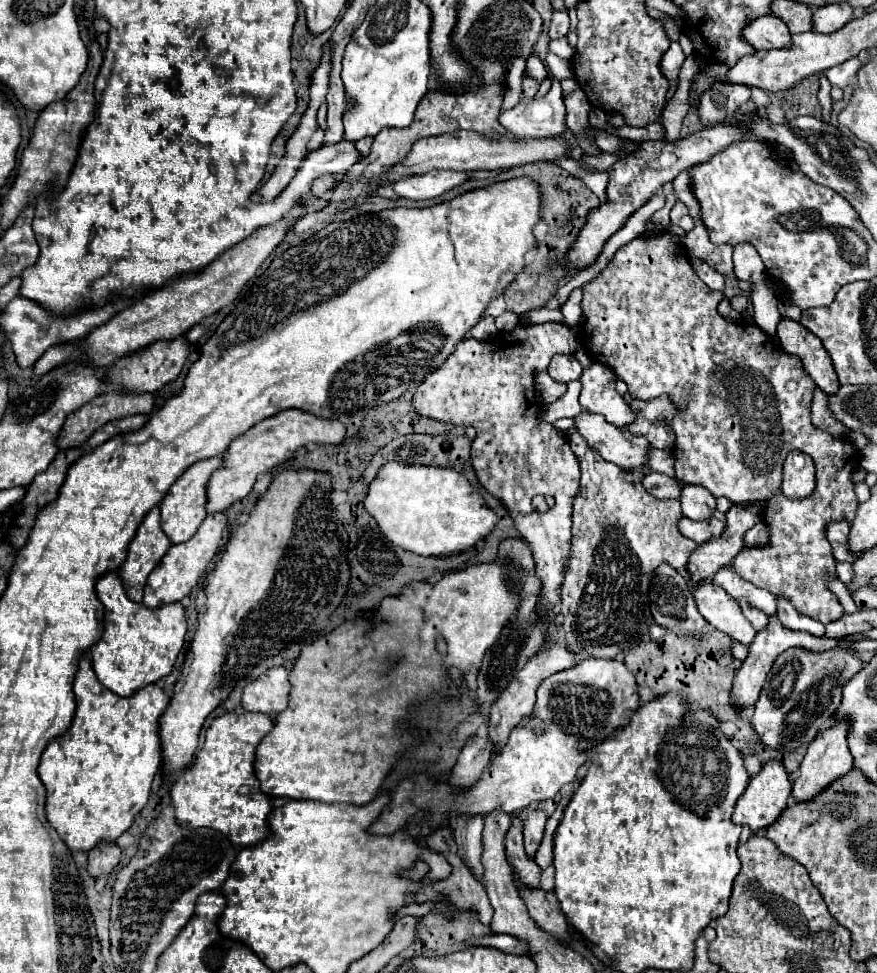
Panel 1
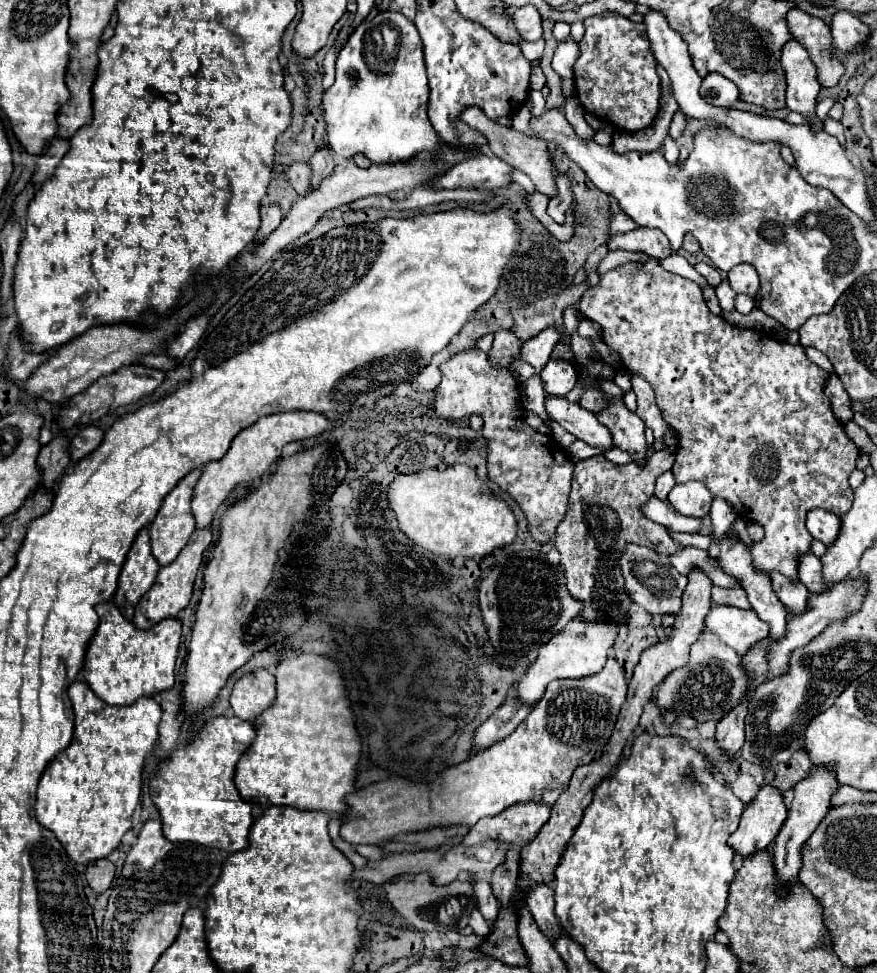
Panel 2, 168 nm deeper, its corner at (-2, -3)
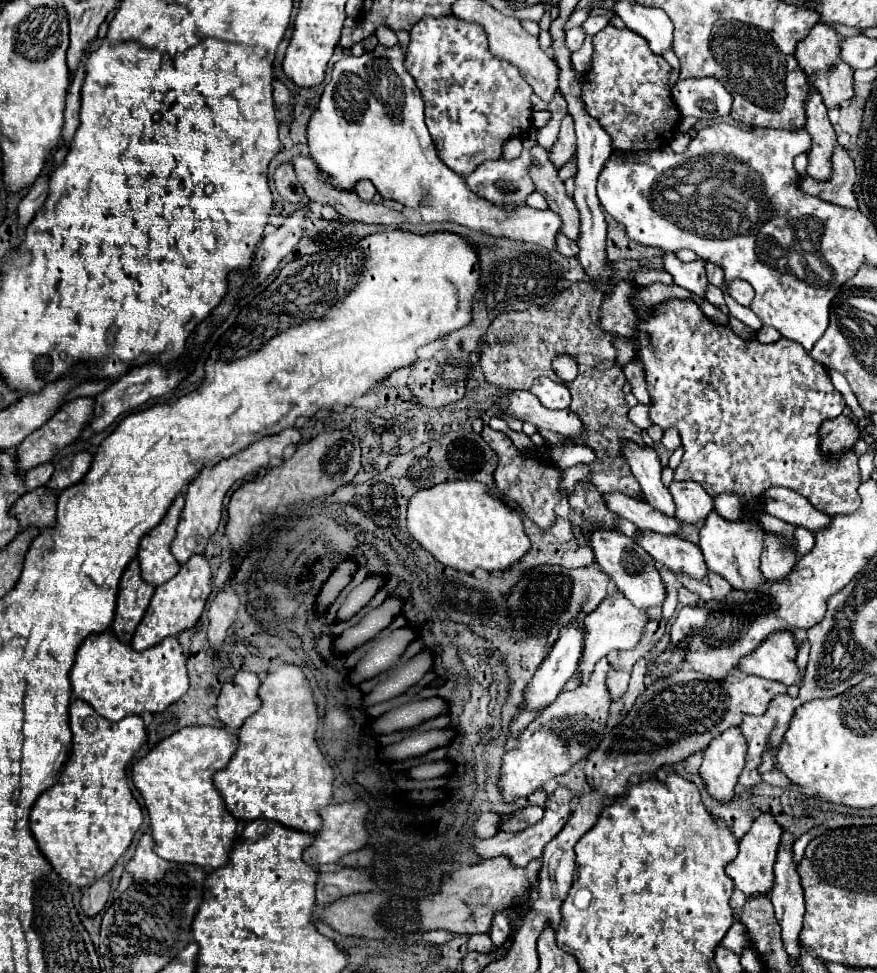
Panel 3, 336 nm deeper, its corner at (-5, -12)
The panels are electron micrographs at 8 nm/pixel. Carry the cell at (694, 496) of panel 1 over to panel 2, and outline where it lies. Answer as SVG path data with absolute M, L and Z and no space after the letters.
M691 481L691 483L677 483L669 493L671 505L681 513L689 517L705 517L711 507L711 493L703 483Z

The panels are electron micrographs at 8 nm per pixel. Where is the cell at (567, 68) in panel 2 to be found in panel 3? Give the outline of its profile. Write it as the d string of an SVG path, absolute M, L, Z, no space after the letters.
M582 26L570 28L570 30L566 32L566 46L570 46L570 52L576 52L576 50L582 46L584 38L586 38L586 32L584 32Z

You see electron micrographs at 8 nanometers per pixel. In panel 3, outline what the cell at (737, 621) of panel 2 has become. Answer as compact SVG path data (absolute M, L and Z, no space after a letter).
M790 632L772 634L756 652L740 660L738 670L750 676L776 680L786 686L802 686L804 680L804 672L796 666L796 644Z

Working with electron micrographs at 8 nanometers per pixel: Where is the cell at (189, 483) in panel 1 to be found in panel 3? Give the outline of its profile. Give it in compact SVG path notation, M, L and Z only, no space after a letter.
M180 494L172 502L160 524L140 540L138 546L140 576L146 584L152 584L154 588L168 582L180 570L176 558L170 552L170 542L176 536L176 524L180 520L182 508L184 508L184 494Z

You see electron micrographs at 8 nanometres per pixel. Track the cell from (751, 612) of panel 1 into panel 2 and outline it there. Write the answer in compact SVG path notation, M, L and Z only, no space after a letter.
M713 587L713 601L715 603L725 603L725 605L737 605L743 609L751 609L751 603L747 599L747 593L743 589L719 589Z

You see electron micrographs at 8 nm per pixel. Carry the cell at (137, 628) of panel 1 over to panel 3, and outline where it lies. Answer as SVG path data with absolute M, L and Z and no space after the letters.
M110 632L92 634L76 652L70 670L70 686L76 698L86 700L86 704L90 704L102 718L112 722L130 714L158 714L188 692L186 658L176 638L166 638L144 652L136 652L128 644L110 636Z

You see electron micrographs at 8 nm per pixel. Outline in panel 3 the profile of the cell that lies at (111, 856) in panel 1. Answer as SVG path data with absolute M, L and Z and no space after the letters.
M96 880L92 886L82 890L82 898L80 898L82 912L88 918L94 918L106 906L108 894L110 894L110 884L106 880Z

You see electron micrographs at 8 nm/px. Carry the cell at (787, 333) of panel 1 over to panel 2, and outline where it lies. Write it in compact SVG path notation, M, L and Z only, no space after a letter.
M829 373L827 383L825 383L825 395L827 395L829 401L831 401L831 407L833 407L835 417L837 417L841 423L851 421L853 411L851 411L849 395L845 393L845 389L843 389L841 379L837 377L837 373Z

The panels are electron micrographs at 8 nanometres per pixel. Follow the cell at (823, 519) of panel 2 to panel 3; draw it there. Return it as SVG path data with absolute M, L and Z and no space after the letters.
M768 488L762 492L762 508L770 516L776 516L792 526L804 526L812 532L828 526L830 516L816 510L804 496L790 488Z

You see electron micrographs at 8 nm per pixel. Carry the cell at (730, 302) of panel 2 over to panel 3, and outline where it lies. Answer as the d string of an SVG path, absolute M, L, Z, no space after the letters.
M708 284L708 286L706 286L706 300L708 300L710 304L714 304L720 312L728 314L728 306L726 306L726 302L724 302L724 292L722 292L722 288Z

